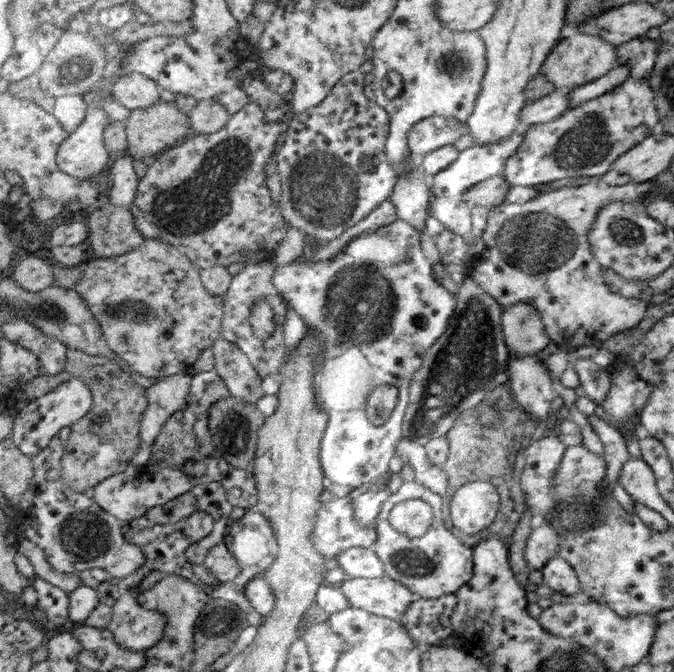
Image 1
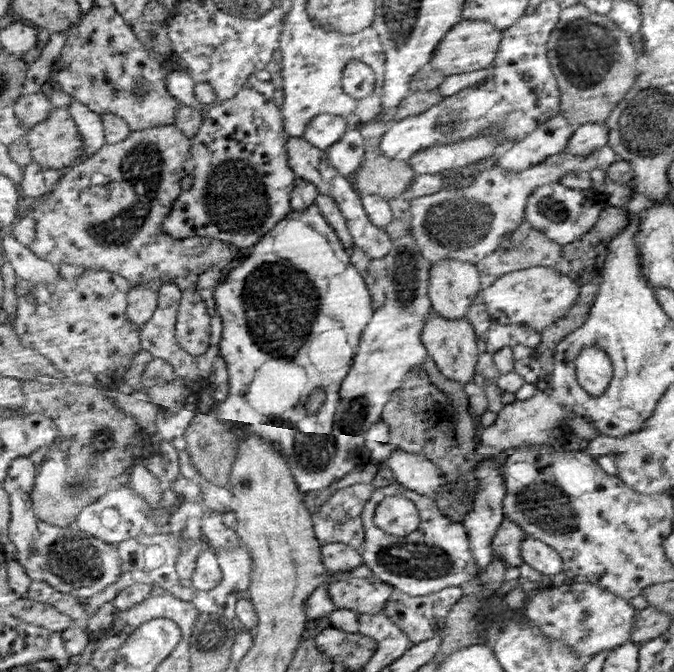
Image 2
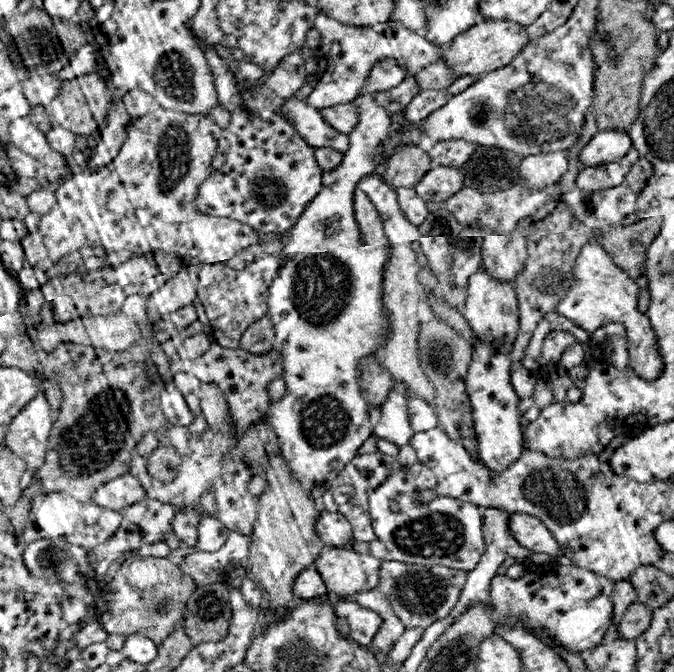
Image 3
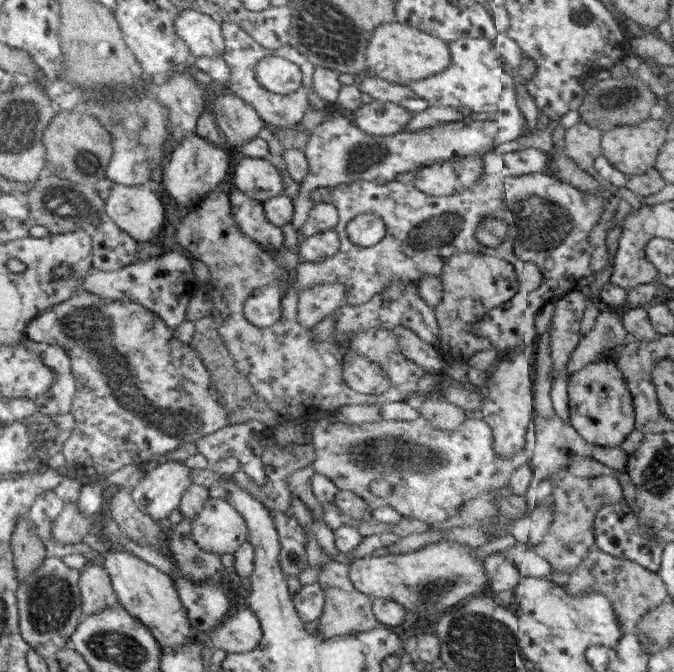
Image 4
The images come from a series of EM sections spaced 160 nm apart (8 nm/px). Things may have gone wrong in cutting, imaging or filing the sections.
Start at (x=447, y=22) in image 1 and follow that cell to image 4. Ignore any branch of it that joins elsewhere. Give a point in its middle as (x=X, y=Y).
(x=398, y=53)

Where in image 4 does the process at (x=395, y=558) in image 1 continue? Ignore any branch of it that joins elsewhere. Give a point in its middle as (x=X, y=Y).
(x=219, y=530)

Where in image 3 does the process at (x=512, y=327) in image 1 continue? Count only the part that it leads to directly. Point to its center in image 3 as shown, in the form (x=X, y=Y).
(x=504, y=250)

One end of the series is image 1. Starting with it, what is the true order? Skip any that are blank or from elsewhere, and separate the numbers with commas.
1, 2, 3, 4

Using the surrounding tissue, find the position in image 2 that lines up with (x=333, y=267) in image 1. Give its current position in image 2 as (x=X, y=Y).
(x=256, y=267)

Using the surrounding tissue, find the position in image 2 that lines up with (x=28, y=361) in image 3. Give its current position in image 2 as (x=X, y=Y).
(x=19, y=399)

